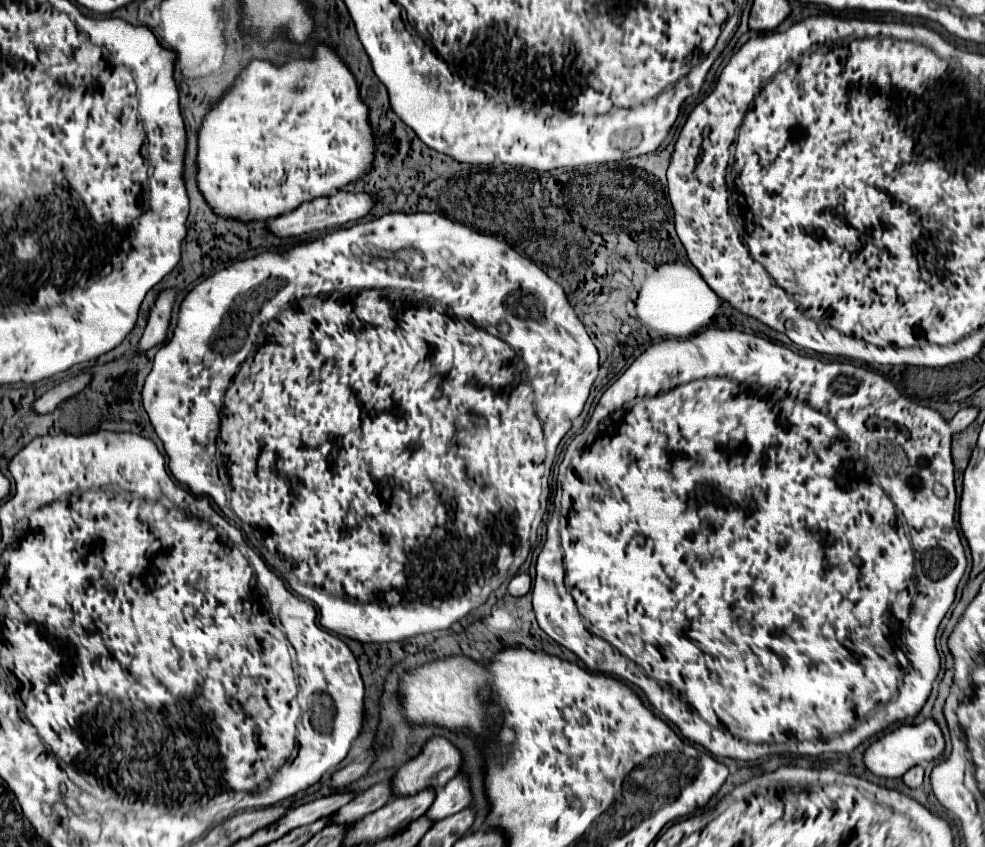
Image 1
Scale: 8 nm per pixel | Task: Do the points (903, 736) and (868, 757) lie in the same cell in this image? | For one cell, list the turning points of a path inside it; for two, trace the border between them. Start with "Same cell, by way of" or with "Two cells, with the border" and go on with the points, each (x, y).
Same cell, by way of (881, 757)

